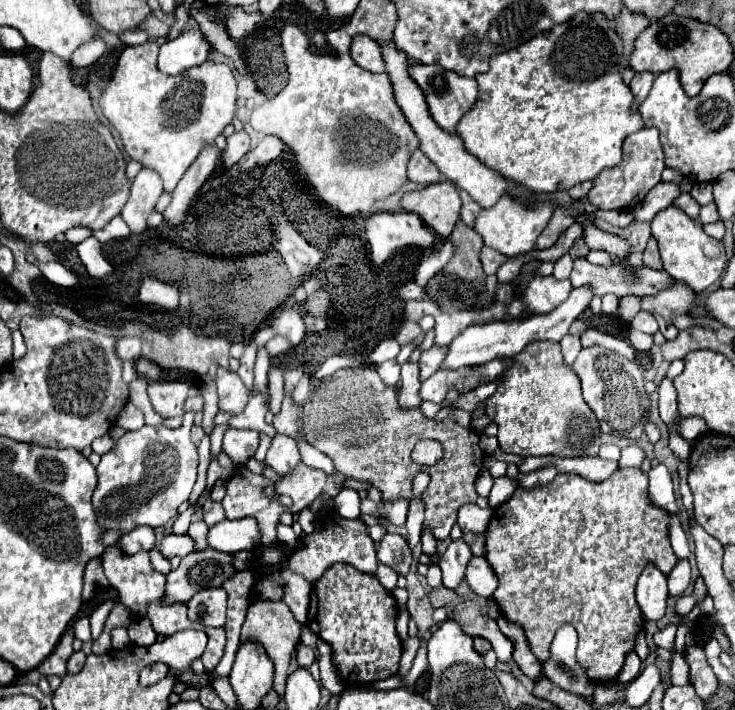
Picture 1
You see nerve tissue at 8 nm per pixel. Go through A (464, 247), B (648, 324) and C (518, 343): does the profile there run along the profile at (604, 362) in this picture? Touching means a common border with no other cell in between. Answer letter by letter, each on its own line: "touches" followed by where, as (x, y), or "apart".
A: apart
B: apart
C: apart

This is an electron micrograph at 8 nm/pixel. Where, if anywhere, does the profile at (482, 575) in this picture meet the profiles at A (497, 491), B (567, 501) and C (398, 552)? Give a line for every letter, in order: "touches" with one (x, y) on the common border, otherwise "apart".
A: apart
B: touches (494, 573)
C: apart

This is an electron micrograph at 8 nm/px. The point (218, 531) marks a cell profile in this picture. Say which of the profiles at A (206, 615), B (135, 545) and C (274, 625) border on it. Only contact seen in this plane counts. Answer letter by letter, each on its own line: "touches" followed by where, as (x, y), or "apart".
A: apart
B: apart
C: apart

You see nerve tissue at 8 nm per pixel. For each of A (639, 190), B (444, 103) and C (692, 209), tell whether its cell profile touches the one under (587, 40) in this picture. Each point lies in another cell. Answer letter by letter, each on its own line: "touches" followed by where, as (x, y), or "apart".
A: touches (622, 154)
B: touches (472, 106)
C: apart

